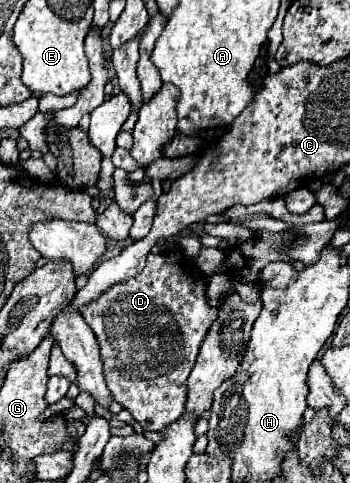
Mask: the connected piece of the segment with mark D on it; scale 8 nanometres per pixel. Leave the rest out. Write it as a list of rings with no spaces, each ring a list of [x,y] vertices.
[[[166,249],[158,255],[150,253],[144,271],[136,279],[110,287],[100,299],[80,309],[84,321],[98,339],[106,385],[112,391],[114,401],[122,403],[144,431],[162,431],[184,413],[188,373],[196,363],[200,341],[204,341],[212,321],[218,317],[218,309],[210,305],[206,283],[208,277],[198,269],[194,259],[176,249]]]

